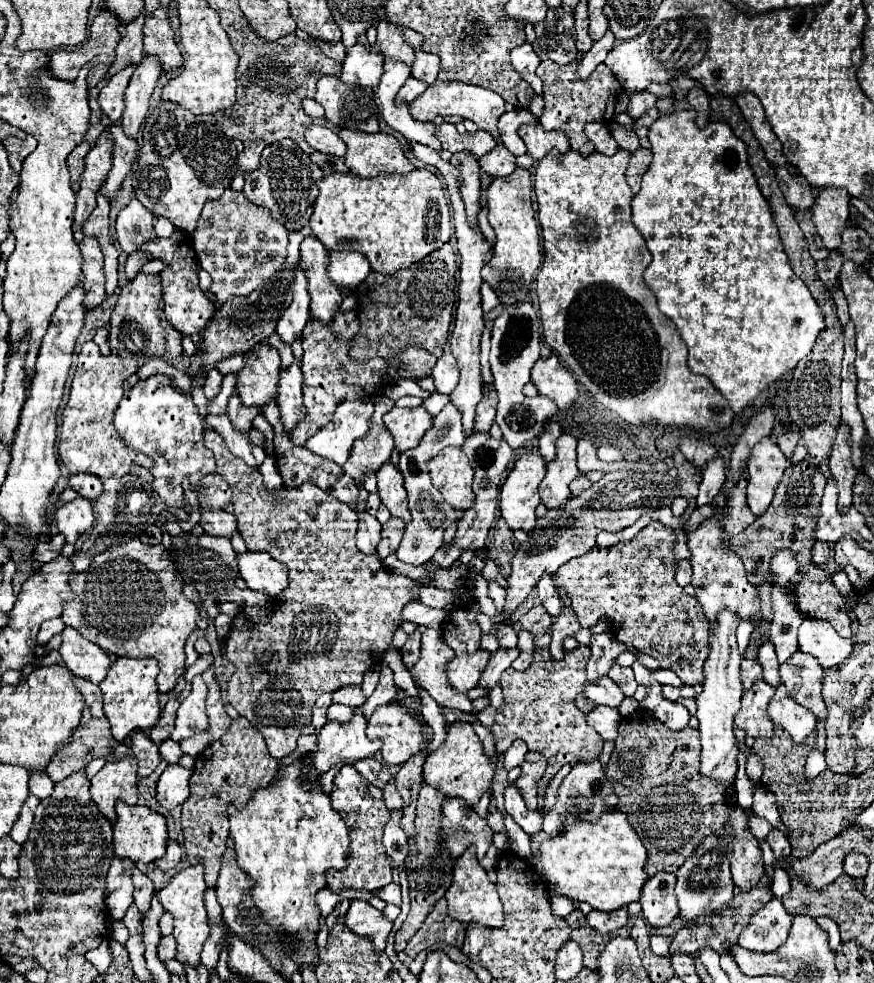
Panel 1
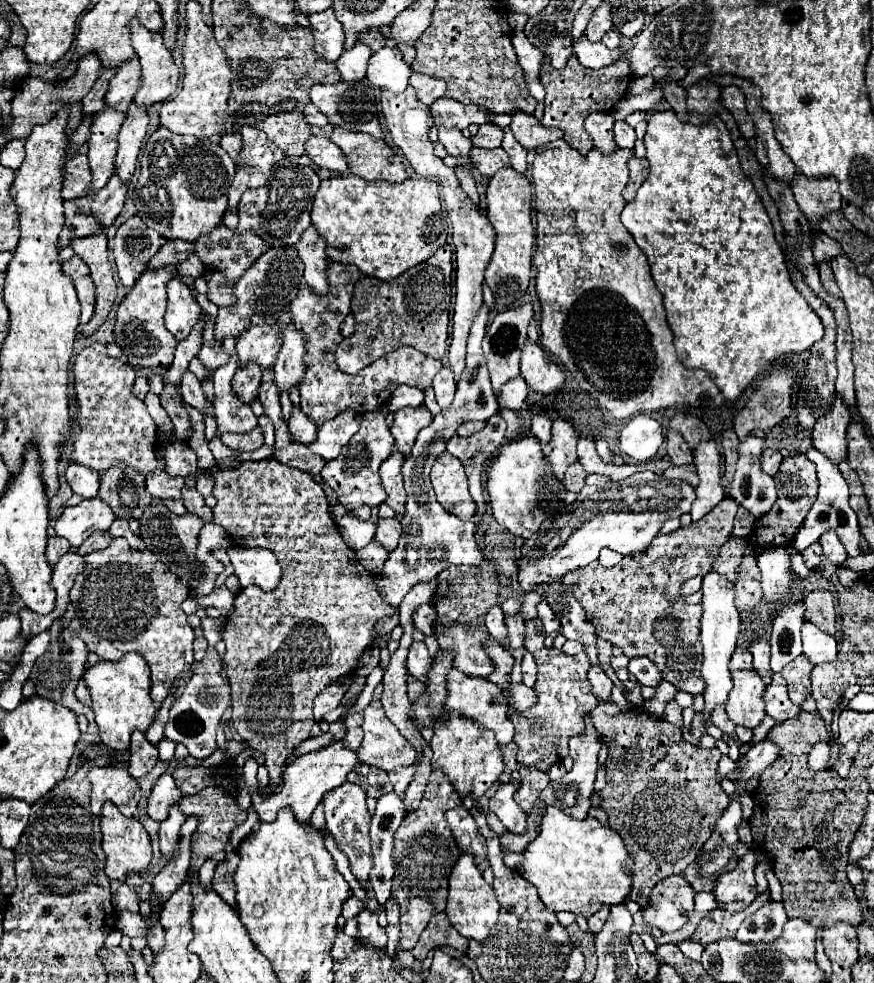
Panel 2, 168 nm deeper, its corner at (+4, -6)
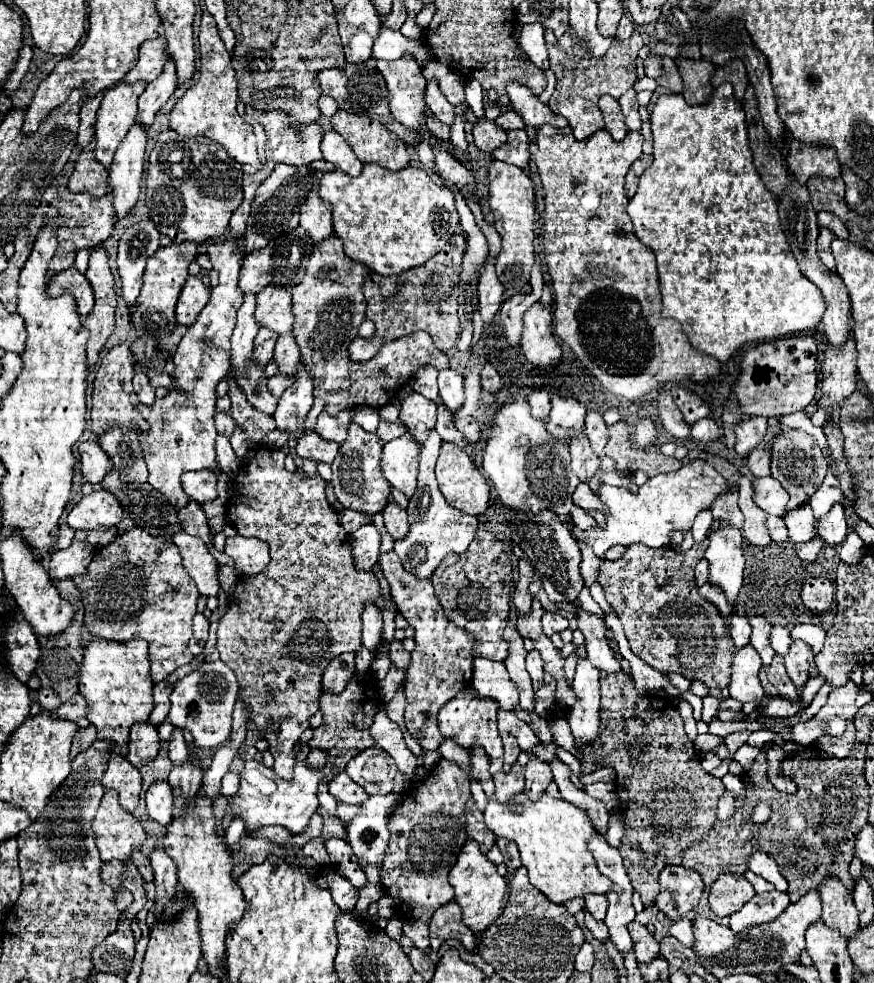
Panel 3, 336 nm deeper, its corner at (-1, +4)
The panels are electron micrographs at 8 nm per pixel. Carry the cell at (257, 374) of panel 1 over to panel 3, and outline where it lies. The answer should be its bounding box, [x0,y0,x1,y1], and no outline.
[253,287,293,335]

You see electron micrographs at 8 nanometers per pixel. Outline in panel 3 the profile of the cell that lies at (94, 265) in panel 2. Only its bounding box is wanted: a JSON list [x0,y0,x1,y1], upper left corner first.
[83,245,117,367]

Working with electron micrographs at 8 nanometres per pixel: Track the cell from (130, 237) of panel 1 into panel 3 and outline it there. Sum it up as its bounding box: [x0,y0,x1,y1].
[117,219,161,307]

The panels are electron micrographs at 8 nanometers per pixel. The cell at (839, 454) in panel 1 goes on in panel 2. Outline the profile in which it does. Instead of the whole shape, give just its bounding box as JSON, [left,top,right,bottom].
[812,395,850,465]

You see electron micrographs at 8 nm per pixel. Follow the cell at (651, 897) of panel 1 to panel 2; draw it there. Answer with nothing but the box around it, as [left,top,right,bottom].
[642,875,694,933]

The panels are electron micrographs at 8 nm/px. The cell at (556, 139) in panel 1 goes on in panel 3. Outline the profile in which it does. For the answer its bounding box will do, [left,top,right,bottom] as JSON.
[507,83,567,127]

